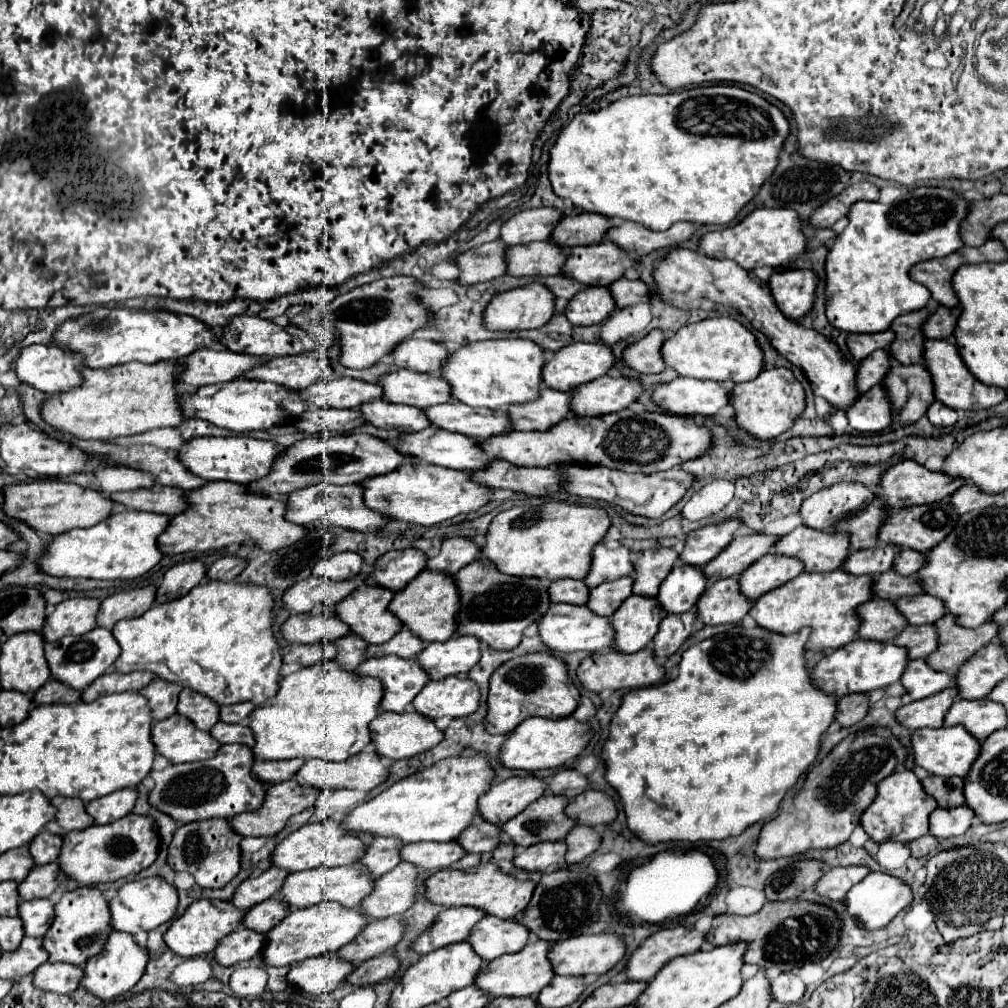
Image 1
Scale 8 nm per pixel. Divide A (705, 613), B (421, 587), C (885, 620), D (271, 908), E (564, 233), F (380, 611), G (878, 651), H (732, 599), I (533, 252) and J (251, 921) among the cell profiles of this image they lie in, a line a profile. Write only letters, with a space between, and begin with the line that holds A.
A H
B
C
D J
E
F
G
I

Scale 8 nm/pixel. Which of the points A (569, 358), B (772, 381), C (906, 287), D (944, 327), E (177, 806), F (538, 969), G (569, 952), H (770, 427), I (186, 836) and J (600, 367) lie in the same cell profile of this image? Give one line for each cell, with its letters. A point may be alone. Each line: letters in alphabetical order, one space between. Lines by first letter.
A J
B H
C
D
E
F
G
I

